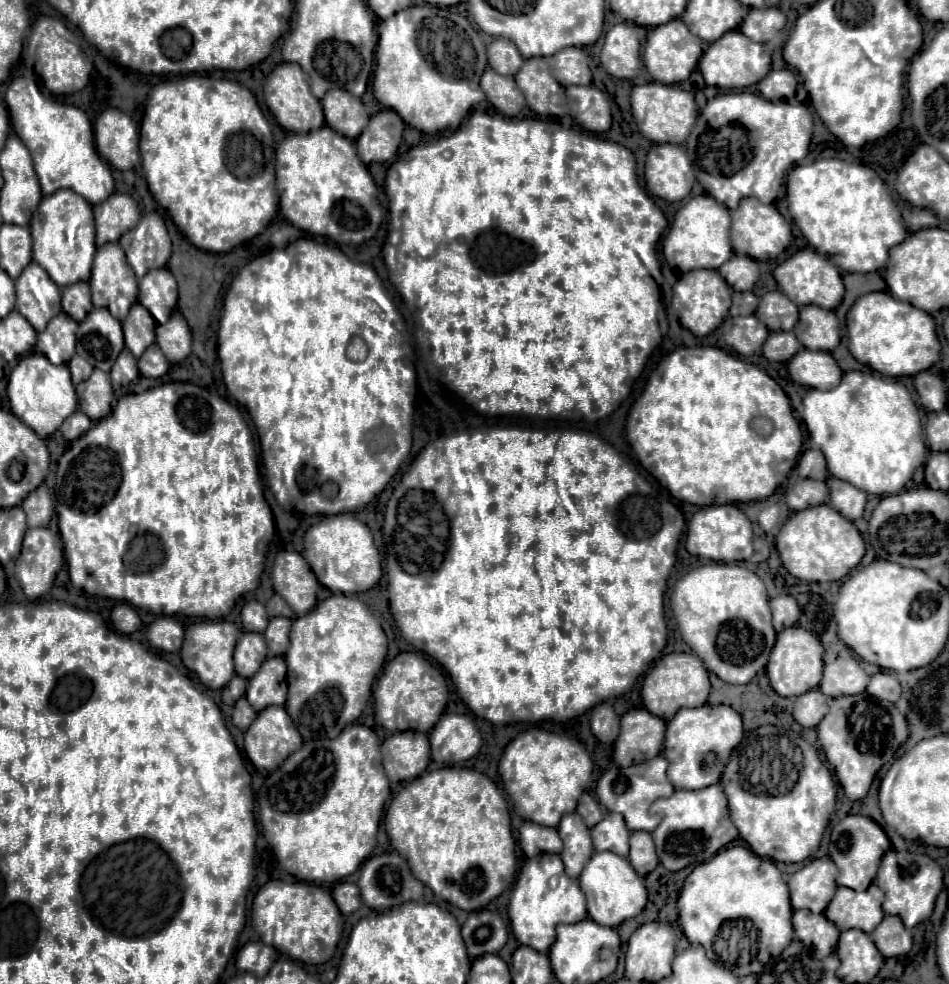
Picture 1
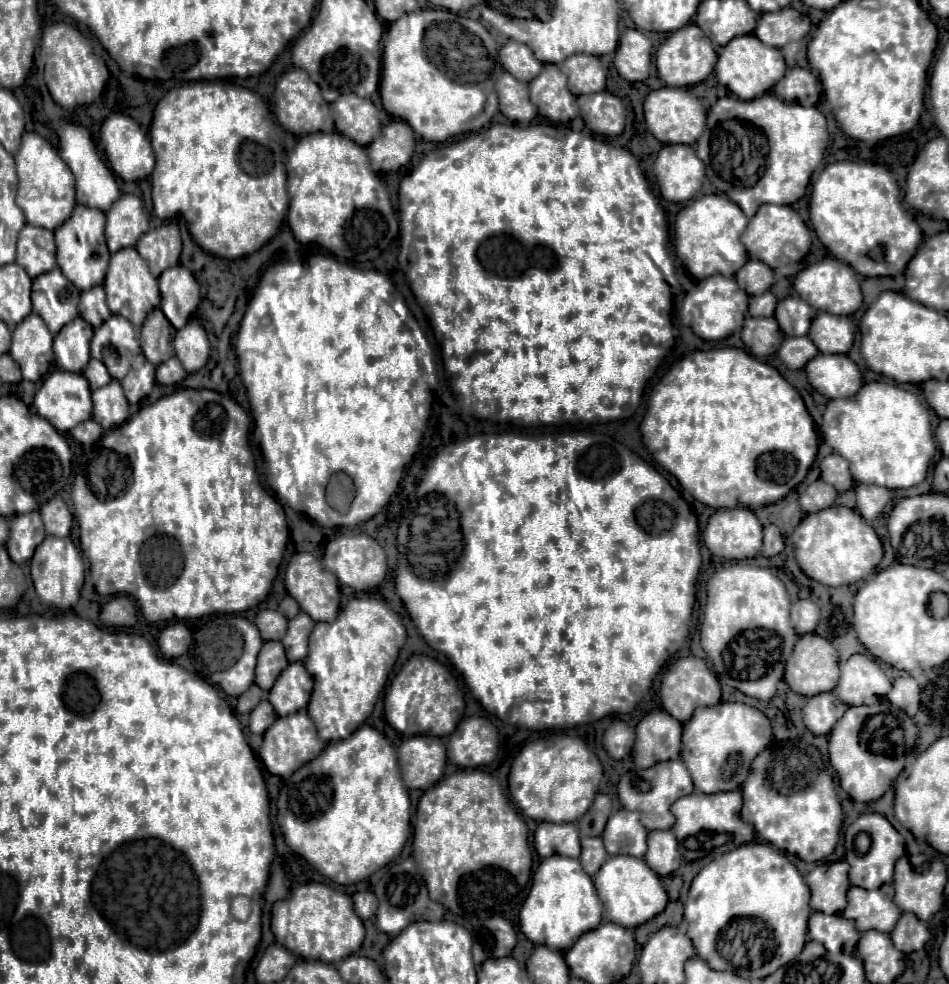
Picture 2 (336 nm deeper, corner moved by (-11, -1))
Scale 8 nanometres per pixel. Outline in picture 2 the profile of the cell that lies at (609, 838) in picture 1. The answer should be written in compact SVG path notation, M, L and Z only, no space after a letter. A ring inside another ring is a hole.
M621 808L609 818L601 836L609 854L643 858L647 852L647 830L639 822L639 812Z

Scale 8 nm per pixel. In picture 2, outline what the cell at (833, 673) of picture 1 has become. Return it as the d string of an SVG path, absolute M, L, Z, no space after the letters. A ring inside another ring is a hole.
M853 654L847 662L841 662L841 678L837 688L833 690L839 700L843 700L849 706L861 706L861 704L877 704L885 694L891 690L891 680L885 676L885 672L877 666L877 662L863 654Z

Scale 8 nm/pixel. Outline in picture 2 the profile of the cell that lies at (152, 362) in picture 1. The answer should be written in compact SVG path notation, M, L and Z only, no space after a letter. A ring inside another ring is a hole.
M175 356L163 364L157 366L157 382L165 384L165 386L173 386L183 382L183 378L187 376L187 372L183 370L183 366L179 364L179 360L175 360Z

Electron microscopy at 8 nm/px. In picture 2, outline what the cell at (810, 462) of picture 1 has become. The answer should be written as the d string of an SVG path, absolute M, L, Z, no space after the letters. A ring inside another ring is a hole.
M829 454L819 464L819 468L821 468L821 480L835 486L839 492L851 490L855 486L855 480L853 480L853 476L849 472L849 464L839 454Z

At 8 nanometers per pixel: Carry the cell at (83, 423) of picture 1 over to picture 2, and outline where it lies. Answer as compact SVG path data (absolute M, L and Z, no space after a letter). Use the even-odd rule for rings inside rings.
M85 420L83 424L79 424L79 426L75 426L73 430L71 430L71 436L77 440L77 442L81 442L81 444L95 444L95 440L99 440L101 438L101 434L103 434L103 428L99 428L99 424L95 422L95 420Z

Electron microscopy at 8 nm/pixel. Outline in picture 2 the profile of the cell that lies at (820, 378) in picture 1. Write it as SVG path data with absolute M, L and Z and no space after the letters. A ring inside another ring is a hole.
M817 354L807 362L805 372L809 384L827 398L853 396L863 384L857 364L845 354Z

